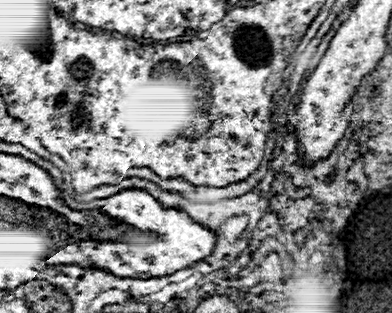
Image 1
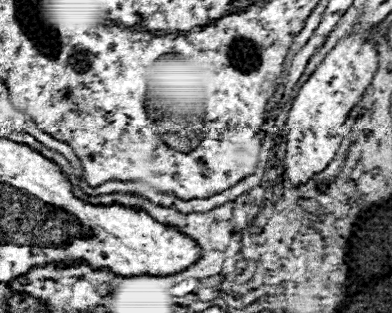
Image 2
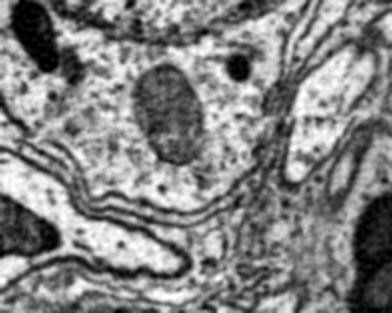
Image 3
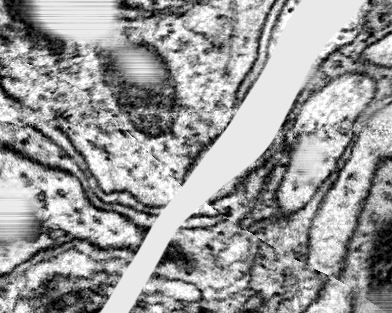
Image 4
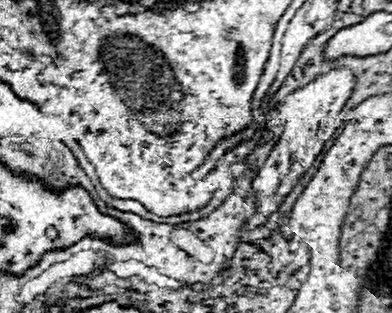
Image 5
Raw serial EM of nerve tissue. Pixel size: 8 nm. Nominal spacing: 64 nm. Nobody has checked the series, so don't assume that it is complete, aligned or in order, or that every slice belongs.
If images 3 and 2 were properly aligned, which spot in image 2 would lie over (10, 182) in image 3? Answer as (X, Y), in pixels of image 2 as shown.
(12, 171)

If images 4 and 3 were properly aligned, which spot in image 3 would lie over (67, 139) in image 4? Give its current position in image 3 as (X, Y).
(69, 153)

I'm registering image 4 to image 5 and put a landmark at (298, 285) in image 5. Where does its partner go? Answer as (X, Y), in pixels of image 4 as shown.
(311, 290)

